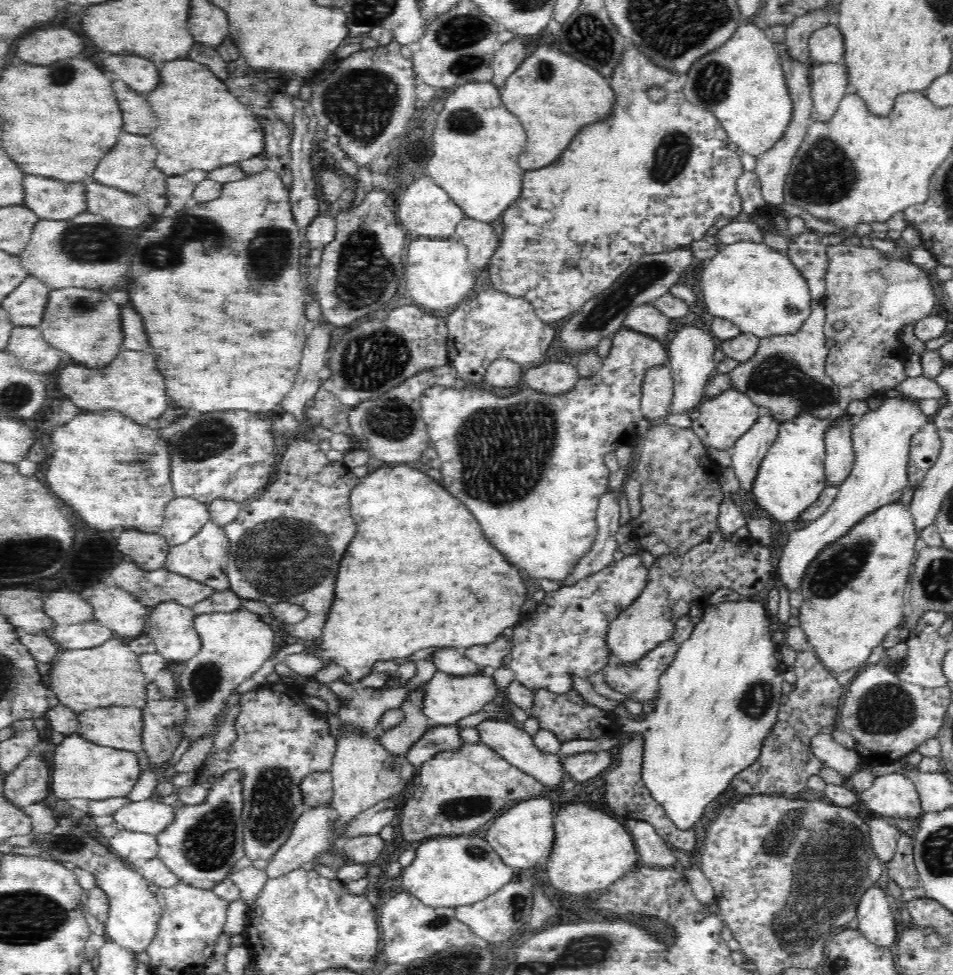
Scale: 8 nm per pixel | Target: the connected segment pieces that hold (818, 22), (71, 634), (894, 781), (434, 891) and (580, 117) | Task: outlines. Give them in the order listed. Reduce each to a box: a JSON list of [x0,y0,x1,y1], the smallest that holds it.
[[784,6,830,64],[48,618,113,649],[854,773,924,822],[400,832,518,908],[499,46,613,169]]

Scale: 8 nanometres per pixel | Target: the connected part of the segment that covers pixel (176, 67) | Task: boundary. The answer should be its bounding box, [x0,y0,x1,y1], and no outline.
[145,58,263,176]

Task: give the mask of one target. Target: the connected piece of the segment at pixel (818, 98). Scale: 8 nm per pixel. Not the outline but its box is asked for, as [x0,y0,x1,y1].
[808,61,849,120]

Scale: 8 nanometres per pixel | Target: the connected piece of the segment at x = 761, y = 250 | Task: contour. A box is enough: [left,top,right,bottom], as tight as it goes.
[700,241,812,338]

